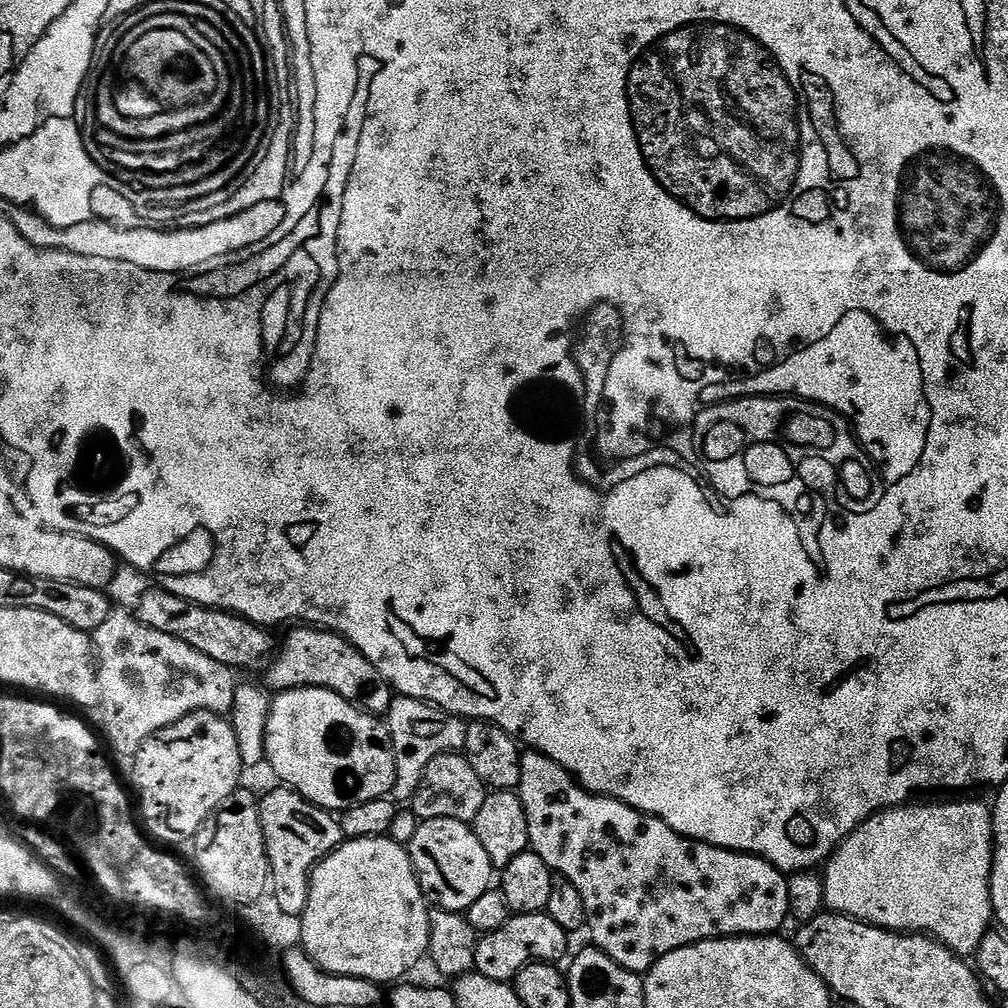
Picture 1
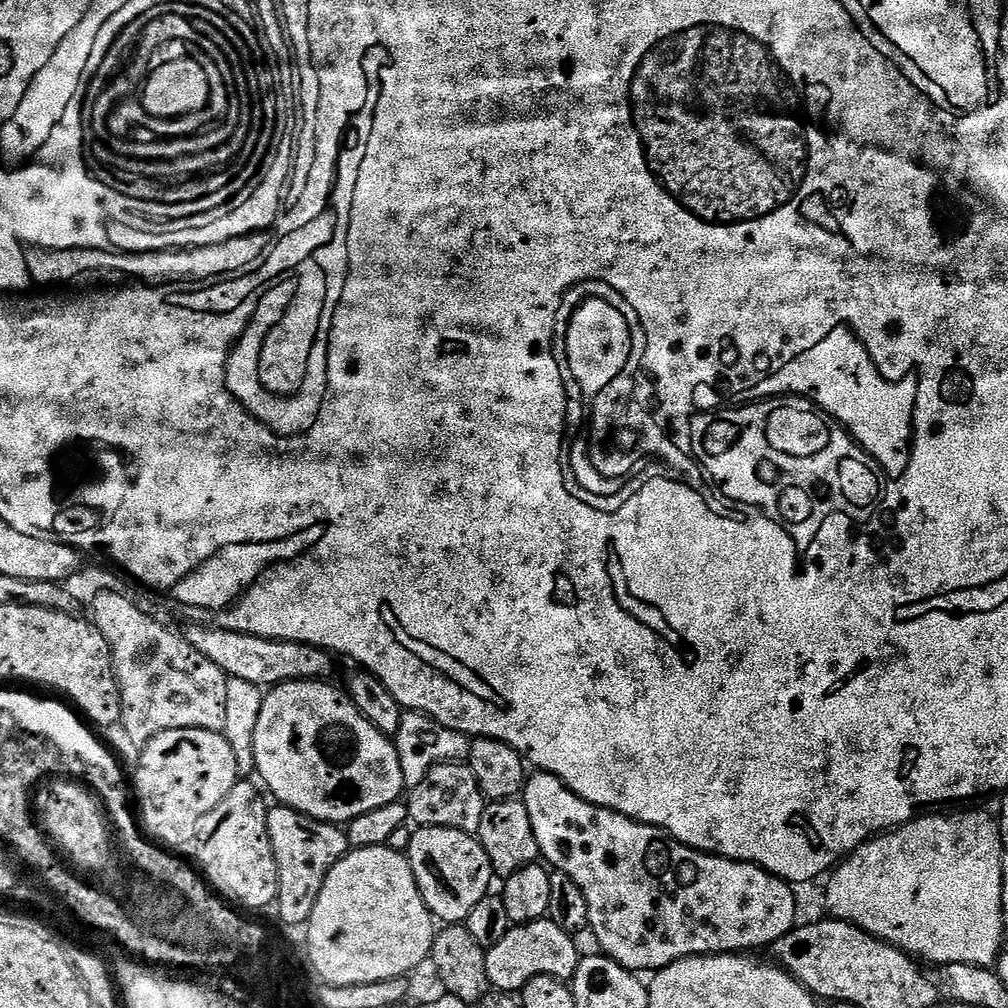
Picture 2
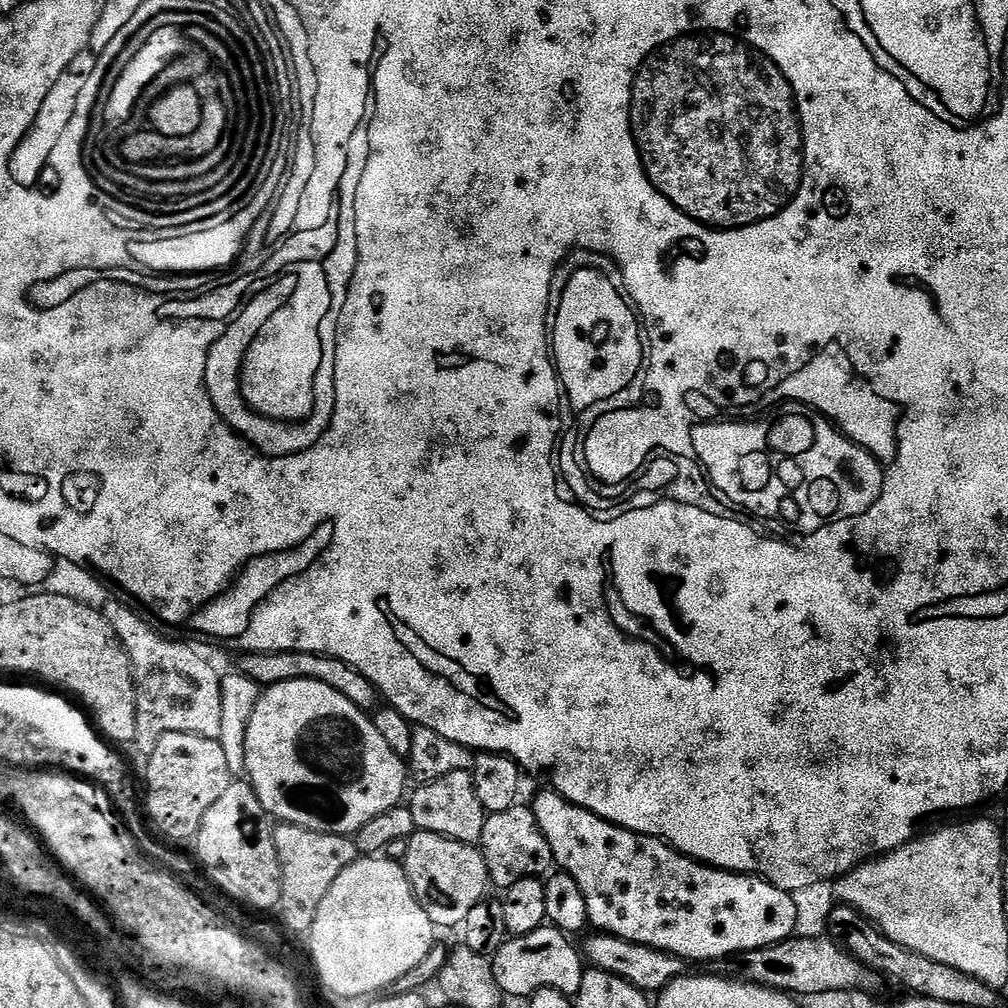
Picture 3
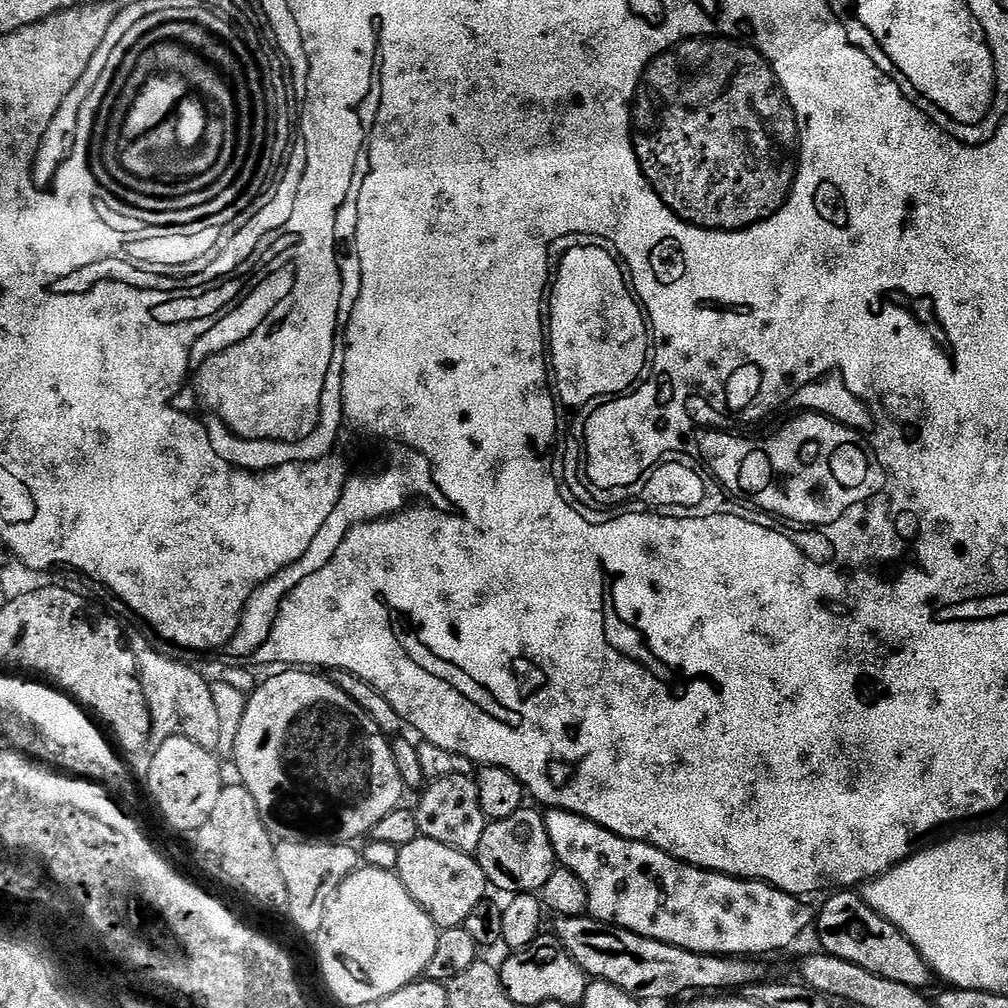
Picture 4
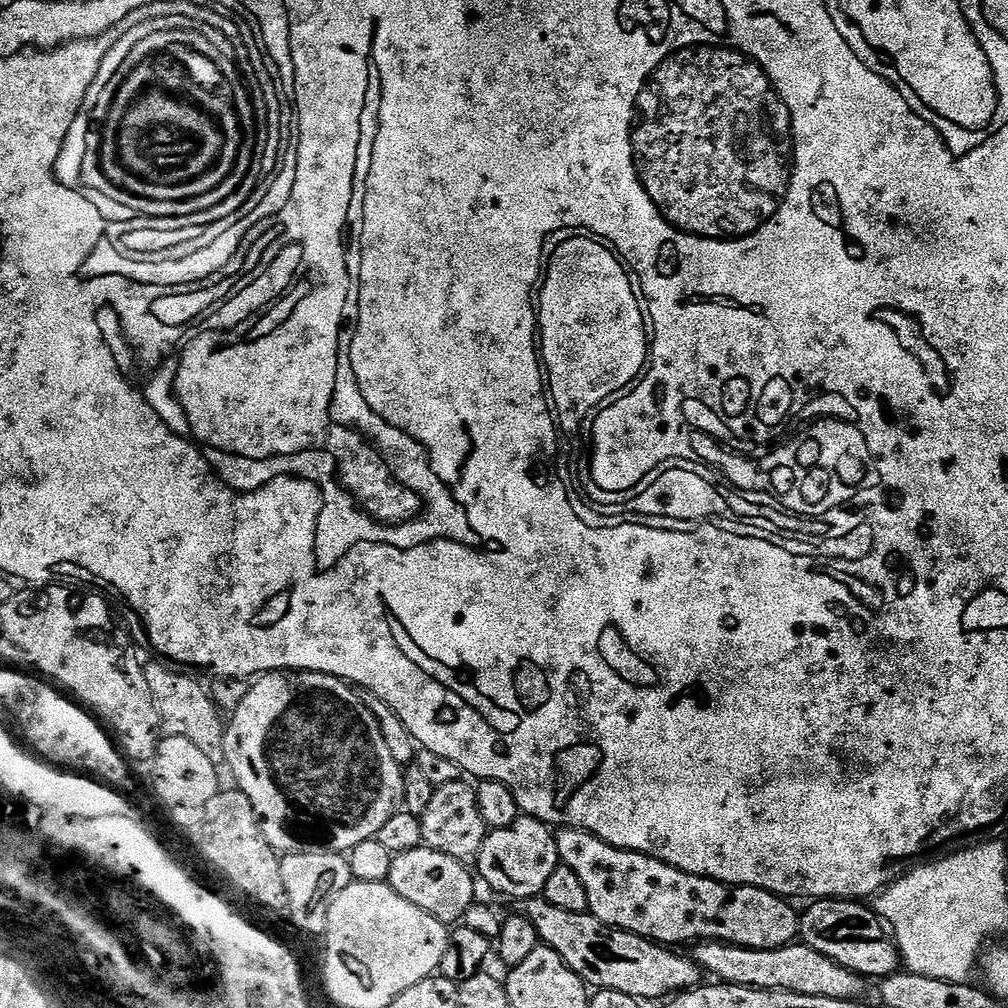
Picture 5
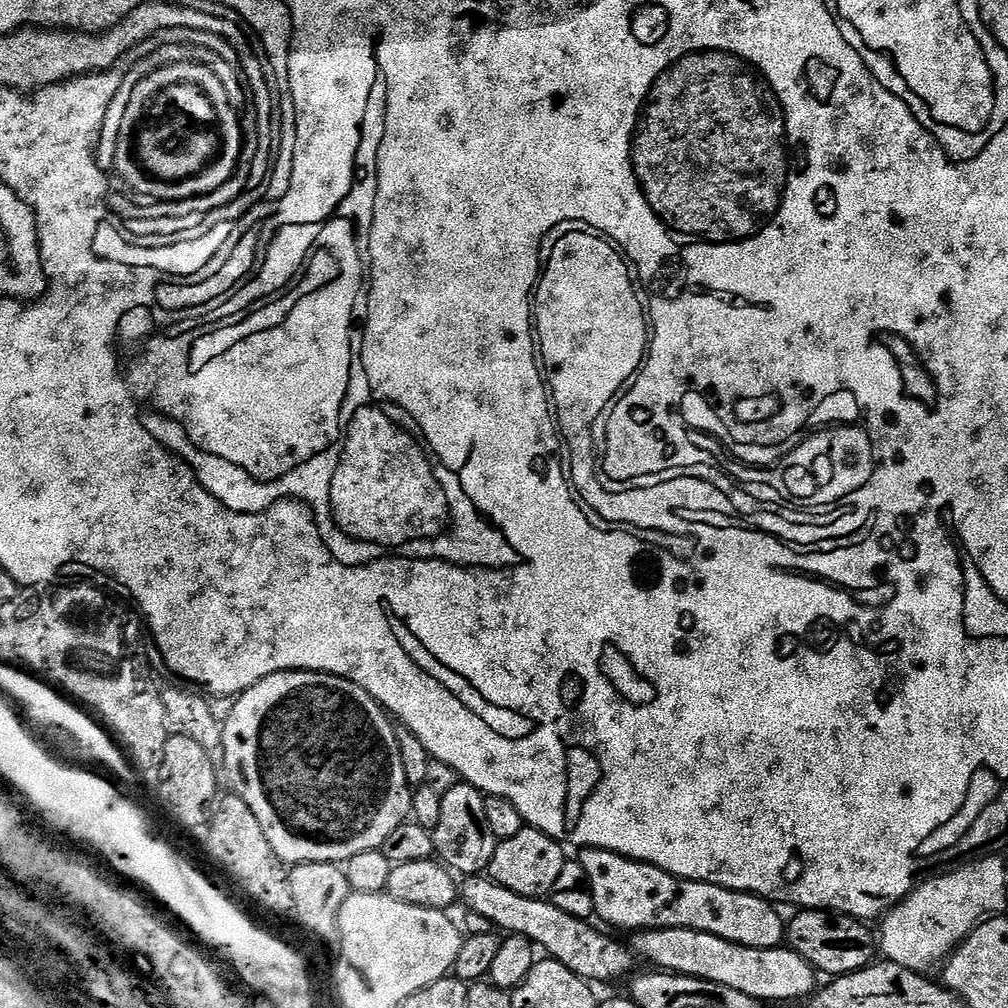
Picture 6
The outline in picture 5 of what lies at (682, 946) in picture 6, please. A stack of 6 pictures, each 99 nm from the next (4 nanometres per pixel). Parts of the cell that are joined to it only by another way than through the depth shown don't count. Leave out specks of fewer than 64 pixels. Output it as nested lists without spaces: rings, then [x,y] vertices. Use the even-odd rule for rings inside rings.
[[[700,942],[695,945],[694,959],[709,977],[726,984],[754,986],[766,990],[794,990],[794,994],[819,994],[826,998],[858,1000],[865,995],[865,977],[838,966],[826,954],[809,948],[803,942],[793,942],[785,948],[754,950],[736,944]]]

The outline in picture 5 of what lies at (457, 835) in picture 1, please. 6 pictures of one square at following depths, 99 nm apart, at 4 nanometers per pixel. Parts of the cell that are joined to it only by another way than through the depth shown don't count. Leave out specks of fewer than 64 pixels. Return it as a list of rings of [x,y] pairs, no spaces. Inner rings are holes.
[[[421,846],[393,855],[386,882],[394,891],[402,894],[406,902],[414,902],[414,906],[426,910],[426,914],[438,918],[446,926],[452,926],[463,921],[466,910],[470,910],[470,906],[477,899],[477,881],[474,876],[472,881],[471,875],[473,873],[469,865],[449,858],[446,854],[438,854],[438,850],[433,848]]]

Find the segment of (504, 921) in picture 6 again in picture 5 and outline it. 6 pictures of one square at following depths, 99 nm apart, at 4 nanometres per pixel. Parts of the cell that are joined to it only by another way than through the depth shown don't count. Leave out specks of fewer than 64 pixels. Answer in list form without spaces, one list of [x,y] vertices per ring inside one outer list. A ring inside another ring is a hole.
[[[537,898],[523,901],[522,912],[534,930],[538,930],[541,945],[553,948],[564,959],[566,966],[584,979],[589,989],[618,990],[618,994],[630,994],[641,1002],[660,1002],[688,988],[697,988],[705,979],[704,969],[691,955],[679,956],[676,953],[679,951],[657,944],[655,940],[606,926],[606,922],[589,911],[573,914],[570,910],[550,906],[550,902]]]

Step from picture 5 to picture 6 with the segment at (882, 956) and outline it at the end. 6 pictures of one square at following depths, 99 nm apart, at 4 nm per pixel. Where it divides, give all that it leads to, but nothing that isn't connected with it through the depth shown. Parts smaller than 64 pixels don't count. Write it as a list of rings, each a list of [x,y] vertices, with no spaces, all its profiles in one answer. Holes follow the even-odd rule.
[[[800,910],[795,913],[797,916],[793,920],[789,919],[786,924],[786,944],[792,951],[797,952],[806,962],[810,962],[817,973],[824,974],[829,972],[829,977],[835,978],[845,976],[851,972],[857,972],[873,963],[878,956],[878,944],[874,939],[867,923],[855,920],[853,916],[842,916],[831,912],[822,912],[819,910]]]

